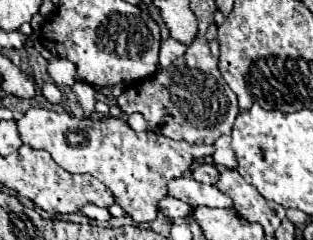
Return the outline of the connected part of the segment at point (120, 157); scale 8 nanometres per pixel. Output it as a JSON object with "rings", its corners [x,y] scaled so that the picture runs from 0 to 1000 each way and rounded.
{"rings":[[[99,446],[54,496],[73,604],[144,621],[220,721],[291,721],[361,804],[367,846],[393,863],[431,921],[489,921],[502,854],[534,813],[534,763],[553,738],[604,721],[623,663],[674,654],[681,604],[604,604],[591,588],[534,579],[489,546],[425,546],[367,488],[246,496],[220,471],[176,471],[137,446]]]}

